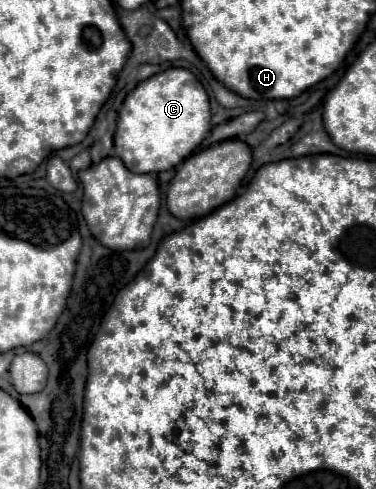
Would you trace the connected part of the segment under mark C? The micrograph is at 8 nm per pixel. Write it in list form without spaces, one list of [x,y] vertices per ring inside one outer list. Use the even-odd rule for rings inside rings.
[[[170,67],[142,81],[122,103],[114,153],[132,173],[160,173],[180,165],[210,131],[210,103],[192,71]]]

